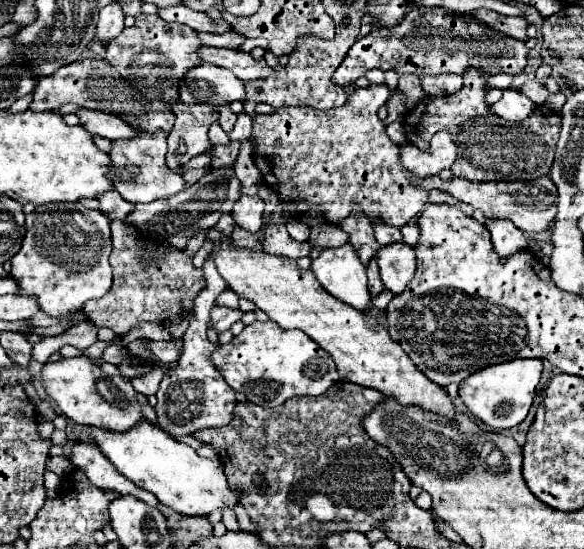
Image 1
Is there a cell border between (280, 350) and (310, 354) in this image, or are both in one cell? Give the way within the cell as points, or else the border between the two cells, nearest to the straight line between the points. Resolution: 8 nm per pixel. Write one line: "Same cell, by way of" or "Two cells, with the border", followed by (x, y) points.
Same cell, by way of (295, 352)

